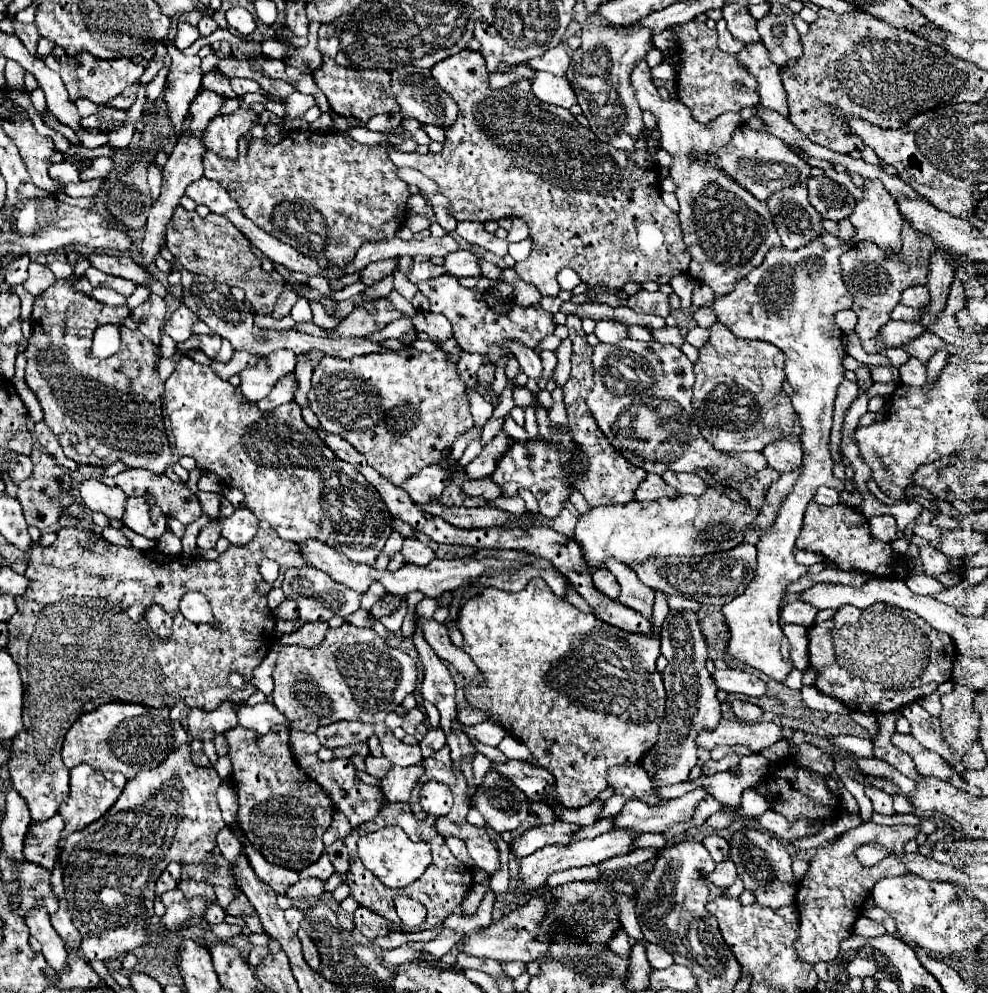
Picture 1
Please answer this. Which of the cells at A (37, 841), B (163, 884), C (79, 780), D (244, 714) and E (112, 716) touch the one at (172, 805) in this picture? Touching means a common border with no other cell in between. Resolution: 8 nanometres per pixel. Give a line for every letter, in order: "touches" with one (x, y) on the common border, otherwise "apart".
A: touches (60, 851)
B: touches (156, 881)
C: touches (100, 817)
D: apart
E: touches (159, 762)

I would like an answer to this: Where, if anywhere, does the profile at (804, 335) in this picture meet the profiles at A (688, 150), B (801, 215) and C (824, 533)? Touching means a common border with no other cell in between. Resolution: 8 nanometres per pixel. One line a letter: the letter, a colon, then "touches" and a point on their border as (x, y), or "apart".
A: touches (749, 272)
B: touches (803, 246)
C: touches (802, 523)

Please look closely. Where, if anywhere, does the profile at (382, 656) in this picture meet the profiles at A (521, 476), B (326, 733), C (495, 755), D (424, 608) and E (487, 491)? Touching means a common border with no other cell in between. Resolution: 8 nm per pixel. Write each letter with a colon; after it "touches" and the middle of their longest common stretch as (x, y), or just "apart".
A: apart
B: touches (349, 720)
C: apart
D: apart
E: apart

